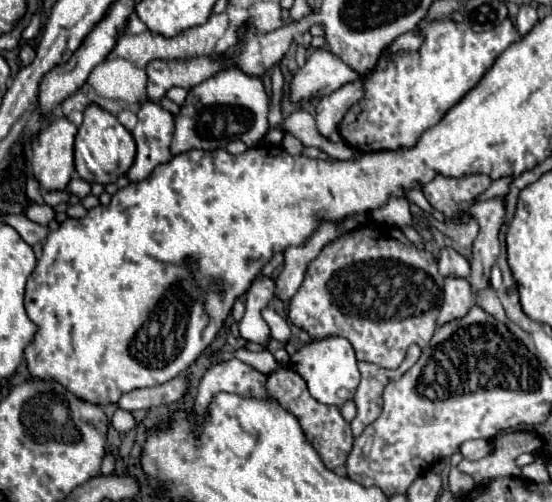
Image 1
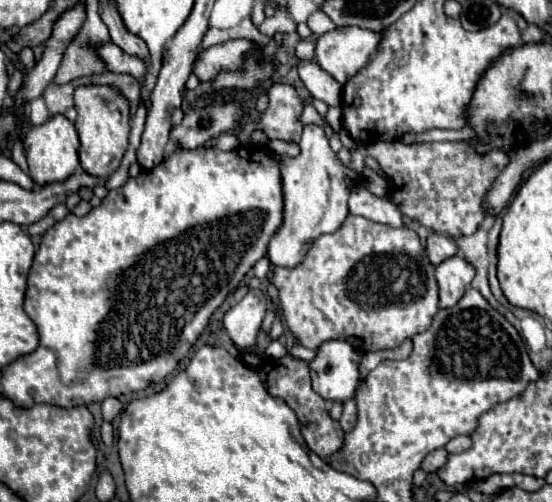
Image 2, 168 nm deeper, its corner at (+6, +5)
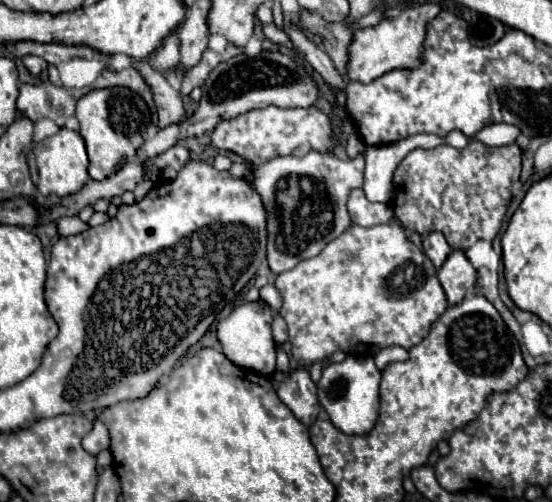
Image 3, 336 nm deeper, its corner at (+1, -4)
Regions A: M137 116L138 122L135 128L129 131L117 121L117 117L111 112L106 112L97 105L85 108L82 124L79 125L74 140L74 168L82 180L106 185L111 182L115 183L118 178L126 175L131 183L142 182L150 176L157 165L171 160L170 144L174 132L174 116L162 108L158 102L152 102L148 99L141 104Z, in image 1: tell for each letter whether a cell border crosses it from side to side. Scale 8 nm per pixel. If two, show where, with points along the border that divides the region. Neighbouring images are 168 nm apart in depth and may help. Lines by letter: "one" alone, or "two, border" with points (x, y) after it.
A: two, border (130, 131), (135, 142), (135, 154), (126, 174)

